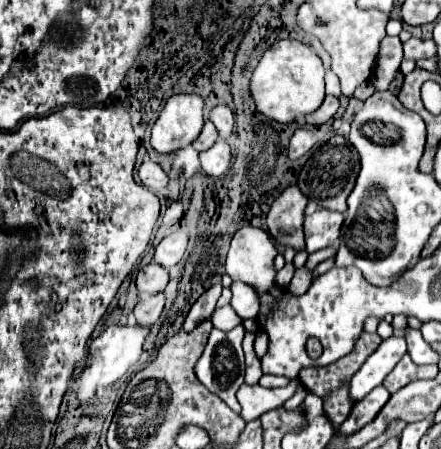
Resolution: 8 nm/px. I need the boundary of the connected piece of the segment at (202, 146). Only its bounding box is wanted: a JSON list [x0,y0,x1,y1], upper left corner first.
[193,119,219,151]

